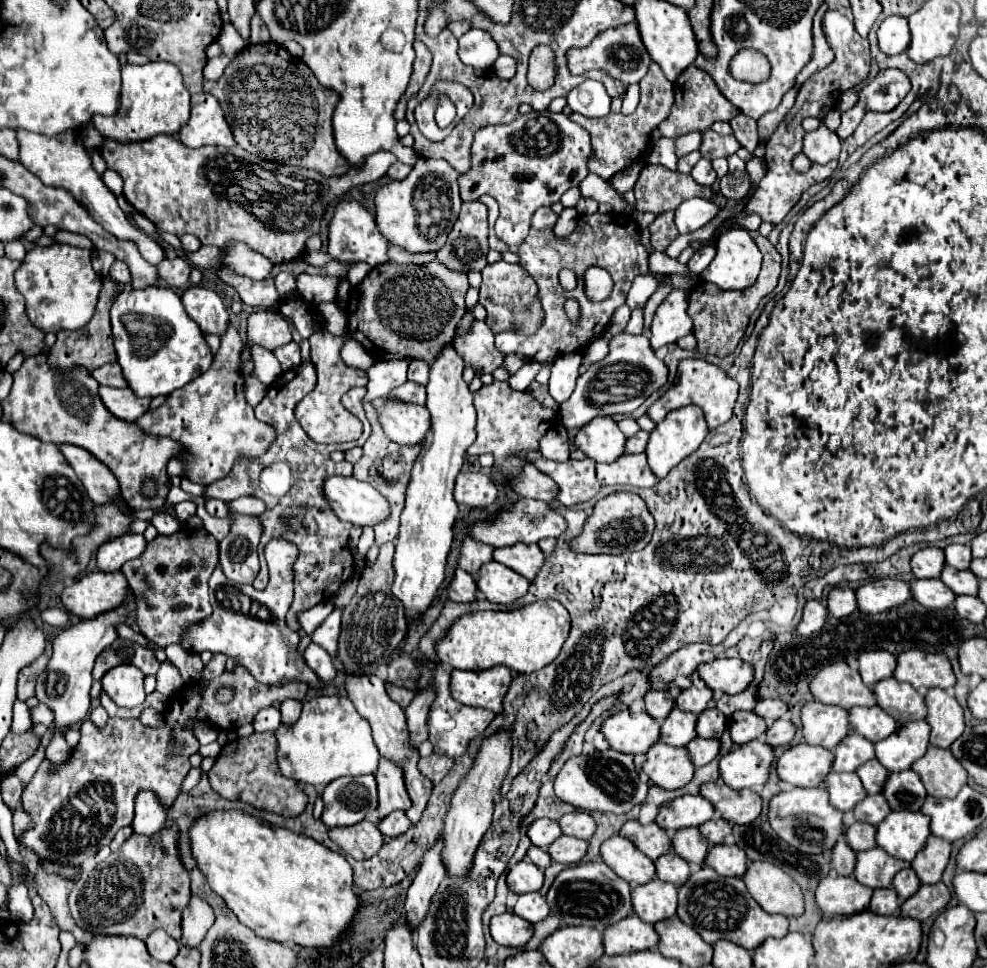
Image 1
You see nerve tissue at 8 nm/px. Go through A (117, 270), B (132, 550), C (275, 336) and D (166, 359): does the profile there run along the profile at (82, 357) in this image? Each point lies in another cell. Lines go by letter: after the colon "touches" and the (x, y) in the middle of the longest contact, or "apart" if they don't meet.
A: touches (113, 280)
B: apart
C: apart
D: touches (111, 326)

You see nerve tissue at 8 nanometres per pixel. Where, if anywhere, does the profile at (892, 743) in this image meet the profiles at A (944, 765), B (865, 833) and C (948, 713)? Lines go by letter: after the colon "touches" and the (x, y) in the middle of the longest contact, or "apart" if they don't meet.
A: touches (920, 757)
B: apart
C: touches (929, 732)

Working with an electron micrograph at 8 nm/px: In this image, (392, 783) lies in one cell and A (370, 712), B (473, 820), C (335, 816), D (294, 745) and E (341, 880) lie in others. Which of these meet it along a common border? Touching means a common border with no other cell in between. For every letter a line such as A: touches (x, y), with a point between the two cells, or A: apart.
A: touches (401, 779)
B: apart
C: touches (377, 793)
D: touches (378, 765)
E: apart

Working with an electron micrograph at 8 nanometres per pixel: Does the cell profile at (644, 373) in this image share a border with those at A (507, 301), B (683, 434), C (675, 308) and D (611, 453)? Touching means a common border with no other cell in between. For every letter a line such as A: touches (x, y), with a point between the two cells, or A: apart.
A: apart
B: apart
C: touches (650, 343)
D: touches (596, 417)

